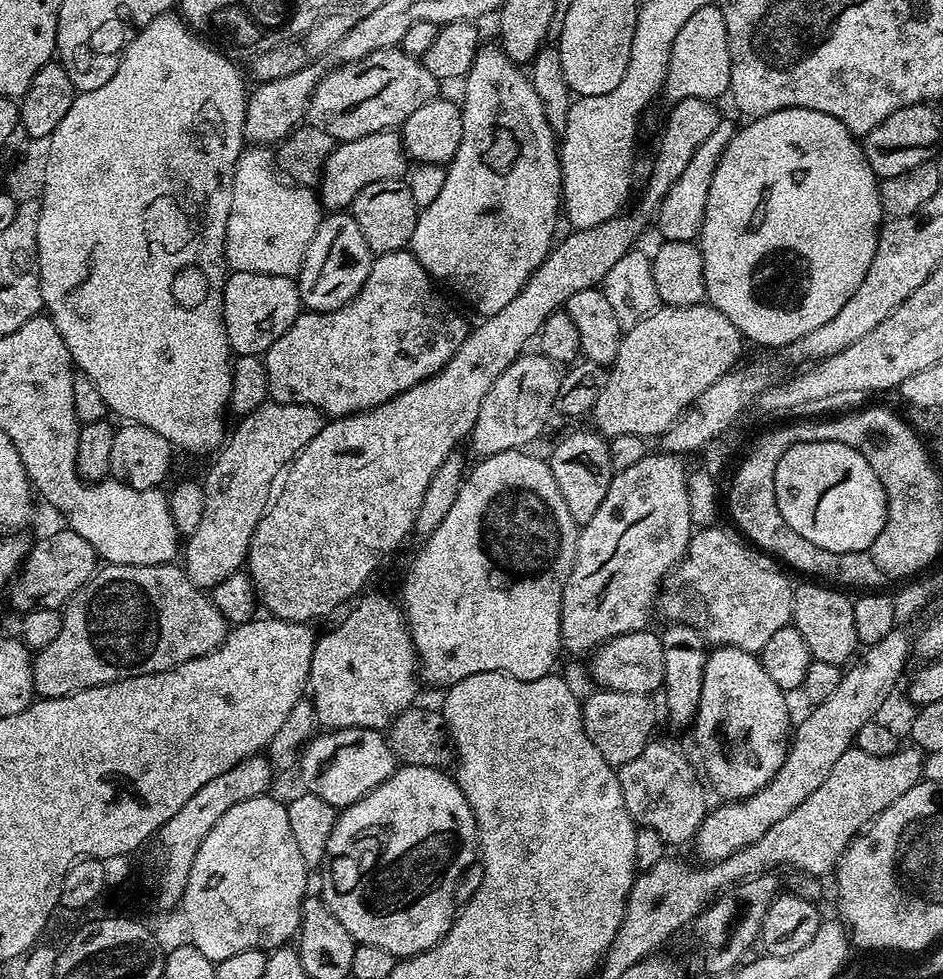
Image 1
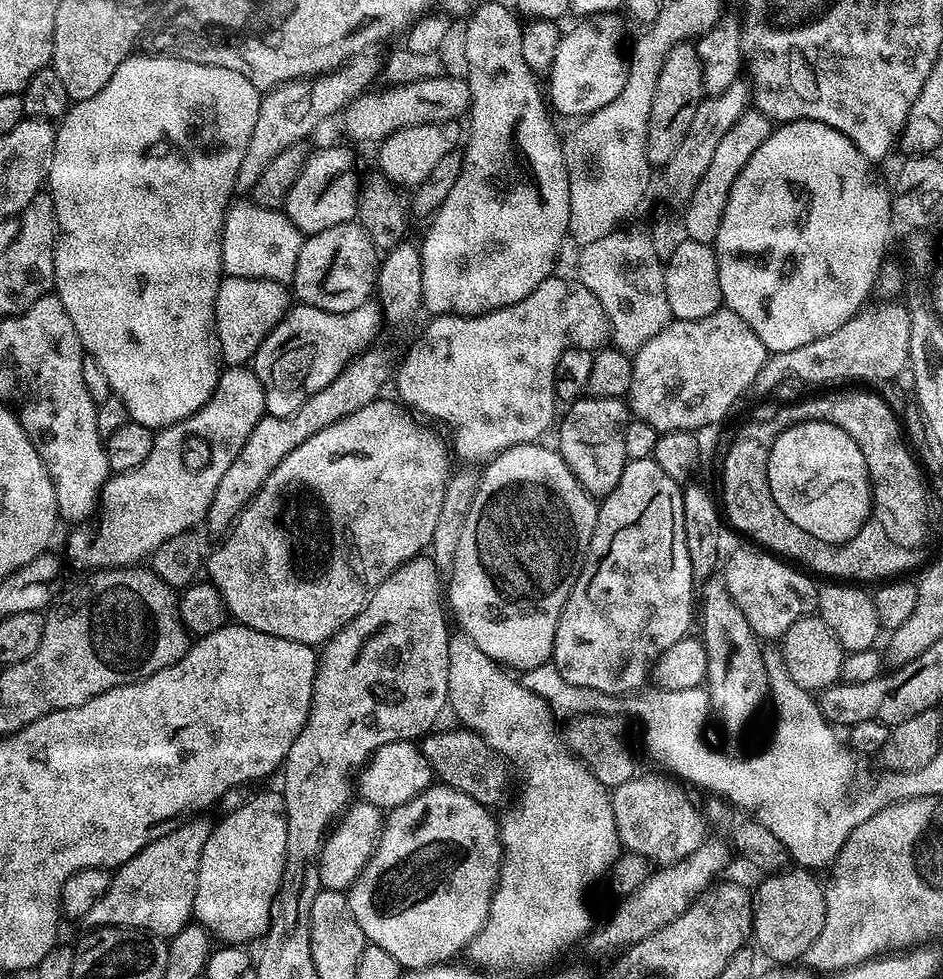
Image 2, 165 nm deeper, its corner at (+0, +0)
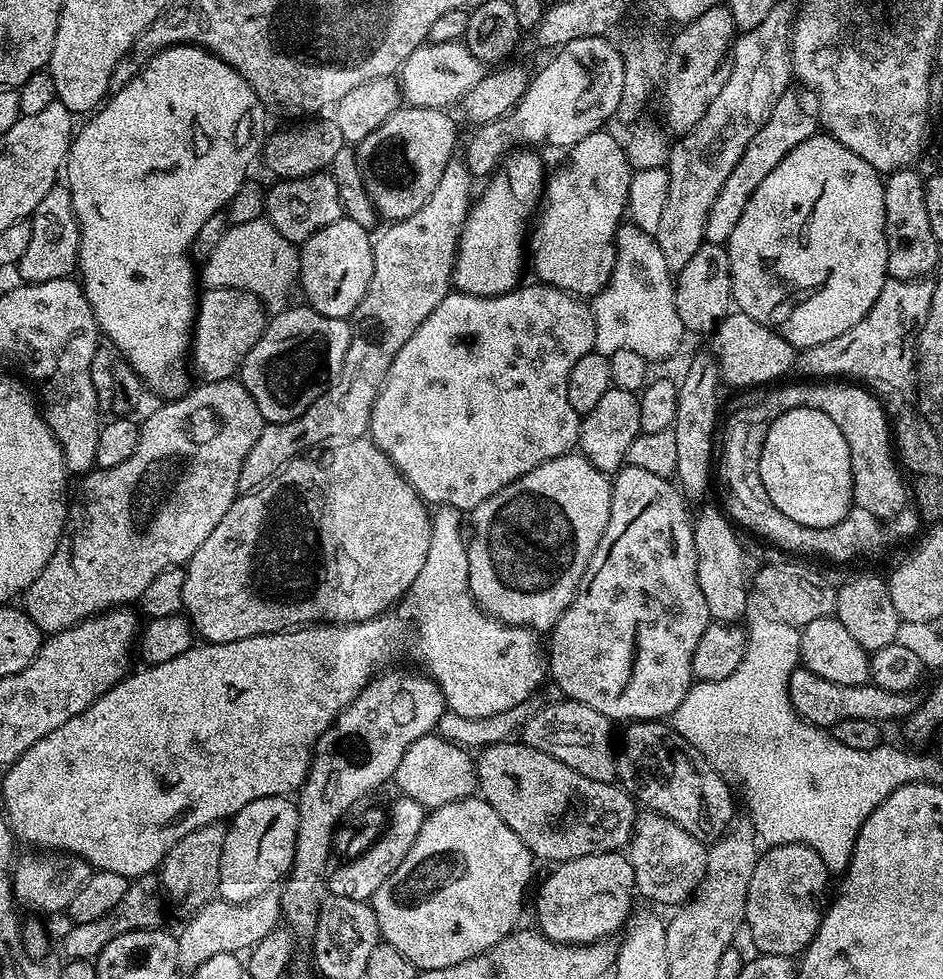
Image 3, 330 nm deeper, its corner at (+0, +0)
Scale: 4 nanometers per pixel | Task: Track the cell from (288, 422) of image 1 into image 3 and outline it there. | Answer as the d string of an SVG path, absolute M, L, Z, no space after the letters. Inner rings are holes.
M452 159L442 170L442 178L438 187L426 202L422 202L419 210L414 210L410 218L389 223L388 229L379 237L375 237L372 245L374 254L374 274L370 278L368 292L352 311L350 323L352 337L346 350L344 365L332 383L324 389L323 394L311 404L301 416L290 422L281 424L265 423L262 434L258 434L258 442L250 446L250 454L246 454L246 462L242 462L242 474L238 474L238 486L241 490L255 490L261 484L272 479L278 472L283 472L293 460L297 459L307 448L316 448L319 444L339 442L345 438L360 438L368 432L368 423L374 410L374 402L382 390L382 382L386 382L386 374L390 370L390 362L410 342L410 334L434 314L434 310L444 301L453 287L453 272L456 266L456 249L460 246L460 235L466 226L468 211L472 208L474 177L467 164L459 159Z

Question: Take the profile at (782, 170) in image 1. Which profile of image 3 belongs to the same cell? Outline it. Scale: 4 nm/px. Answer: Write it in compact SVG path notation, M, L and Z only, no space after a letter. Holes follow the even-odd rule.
M817 134L808 138L806 142L794 146L794 150L790 150L790 154L786 154L786 158L782 158L782 162L778 162L778 166L774 166L774 170L770 170L766 178L762 178L758 190L754 190L750 202L746 204L746 210L742 210L742 218L738 218L738 226L734 226L734 234L730 234L728 239L726 247L730 258L732 299L735 307L757 320L759 324L773 328L782 339L790 342L797 350L830 342L830 338L838 338L838 334L846 334L850 326L862 322L864 315L874 306L885 280L889 279L884 187L885 181L881 173L876 172L874 166L870 166L870 162L858 158L854 150L846 150L846 146L842 146L842 142L838 142L830 134Z

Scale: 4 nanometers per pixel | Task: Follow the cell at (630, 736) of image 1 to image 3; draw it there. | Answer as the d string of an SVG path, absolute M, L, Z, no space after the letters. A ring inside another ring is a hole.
M560 698L557 704L548 704L531 713L522 729L523 743L534 750L542 750L542 754L550 754L558 758L558 762L566 762L570 770L578 770L586 778L594 782L613 783L617 779L617 749L612 749L613 721L607 720L598 710L590 710L577 700Z

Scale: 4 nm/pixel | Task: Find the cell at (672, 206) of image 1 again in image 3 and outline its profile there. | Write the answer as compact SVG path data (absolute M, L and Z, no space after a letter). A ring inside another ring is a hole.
M789 90L782 98L778 98L778 106L762 126L762 130L758 130L758 134L750 138L750 146L746 146L742 158L738 158L738 166L734 166L730 178L726 178L726 186L718 190L718 198L714 198L714 206L710 206L710 214L706 220L704 238L707 243L727 245L730 234L734 234L734 226L738 226L738 218L742 218L742 210L746 210L746 204L750 202L754 190L758 190L762 178L766 178L766 174L770 174L770 170L774 170L774 166L778 166L778 162L782 162L782 158L786 158L786 154L794 150L794 146L817 135L818 124L813 113L808 113L800 105L794 92Z

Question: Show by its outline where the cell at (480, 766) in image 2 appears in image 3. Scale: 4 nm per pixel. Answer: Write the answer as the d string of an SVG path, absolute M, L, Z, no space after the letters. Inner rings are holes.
M514 743L479 749L474 760L476 783L482 799L498 810L502 822L522 838L537 861L563 862L586 854L627 849L638 808L623 787L594 782L578 770L570 770L566 762L542 754L542 750Z

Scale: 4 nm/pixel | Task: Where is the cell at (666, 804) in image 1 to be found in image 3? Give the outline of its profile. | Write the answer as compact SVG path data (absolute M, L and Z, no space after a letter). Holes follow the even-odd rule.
M644 810L637 815L626 855L636 875L636 890L641 897L644 895L656 904L679 906L692 899L700 887L706 870L708 848L705 841L686 834L686 830L670 822L670 818Z

